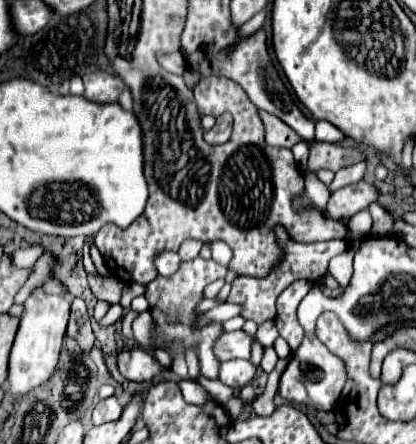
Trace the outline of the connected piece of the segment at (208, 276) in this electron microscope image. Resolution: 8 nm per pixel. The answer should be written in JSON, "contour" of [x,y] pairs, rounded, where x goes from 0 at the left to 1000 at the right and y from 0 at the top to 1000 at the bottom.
{"contour":[[[471,577],[466,586],[438,590],[433,604],[423,608],[423,617],[413,622],[375,622],[356,644],[351,644],[351,676],[361,685],[361,707],[370,721],[370,739],[365,739],[365,766],[394,784],[409,806],[418,811],[423,797],[413,793],[413,775],[418,770],[438,770],[442,793],[447,788],[471,788],[476,811],[481,811],[481,842],[490,851],[519,856],[524,851],[524,829],[529,815],[514,802],[514,775],[519,766],[538,752],[538,734],[534,725],[500,725],[495,734],[476,734],[476,707],[471,694],[481,685],[481,676],[490,671],[490,649],[514,635],[519,626],[538,626],[543,622],[543,604],[519,595],[514,586],[490,586],[486,577]]]}

